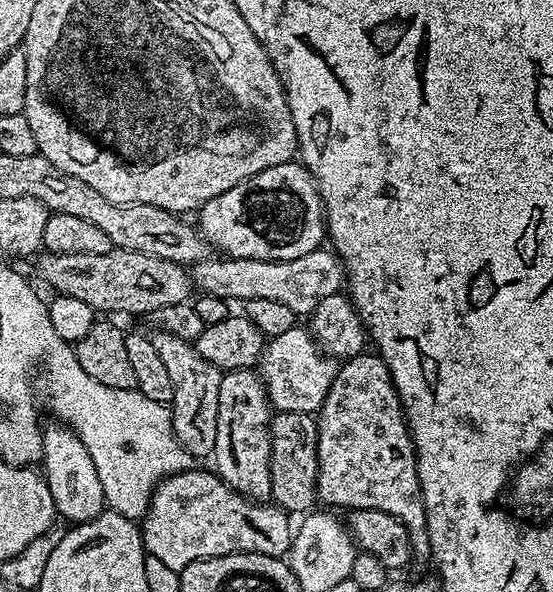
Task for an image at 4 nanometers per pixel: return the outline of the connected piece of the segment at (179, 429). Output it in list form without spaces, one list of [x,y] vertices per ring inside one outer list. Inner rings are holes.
[[[160,331],[151,336],[151,341],[163,365],[169,369],[169,378],[173,382],[173,398],[169,407],[177,442],[181,442],[192,458],[210,457],[217,442],[217,398],[221,395],[223,373],[213,366],[213,362],[205,362],[205,358],[197,354],[192,341]]]

